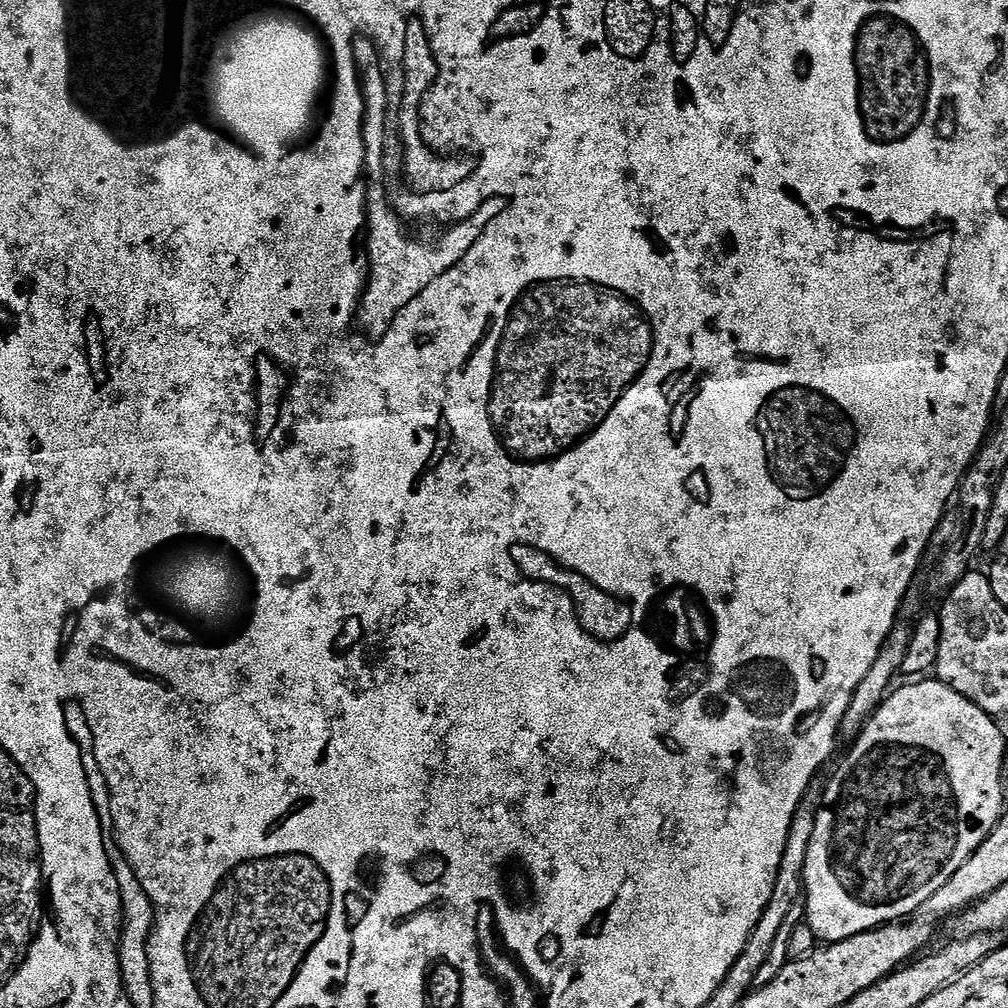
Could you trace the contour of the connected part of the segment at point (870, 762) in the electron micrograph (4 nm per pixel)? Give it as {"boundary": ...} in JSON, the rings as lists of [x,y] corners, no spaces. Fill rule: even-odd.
{"boundary":[[[920,678],[915,682],[908,682],[905,688],[897,687],[885,699],[880,708],[865,724],[864,729],[856,737],[848,757],[836,768],[832,781],[822,792],[822,803],[816,813],[814,838],[810,838],[810,850],[806,854],[804,867],[804,890],[806,893],[806,922],[814,930],[817,941],[835,942],[848,940],[863,932],[870,932],[873,928],[885,924],[903,921],[913,912],[919,913],[922,902],[942,890],[950,877],[960,869],[962,862],[986,842],[988,835],[994,830],[1001,816],[1005,815],[1004,808],[1004,783],[1003,762],[1006,759],[1004,747],[1006,741],[1001,732],[1001,725],[992,716],[983,712],[974,702],[956,693],[950,686],[937,678]]]}

